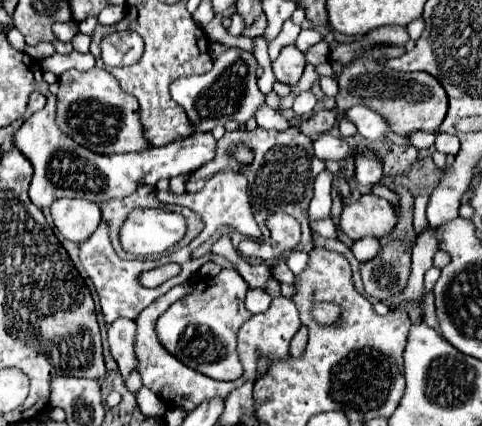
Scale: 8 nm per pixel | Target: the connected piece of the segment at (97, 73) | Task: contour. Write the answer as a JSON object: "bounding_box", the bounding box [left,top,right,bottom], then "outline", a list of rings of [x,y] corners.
{"bounding_box":[57,68,149,156],"outline":[[[93,68],[87,72],[67,70],[59,76],[57,126],[77,144],[95,154],[111,156],[123,152],[141,152],[149,148],[149,142],[143,134],[137,100],[127,96],[119,88],[117,80],[103,68]]]}

